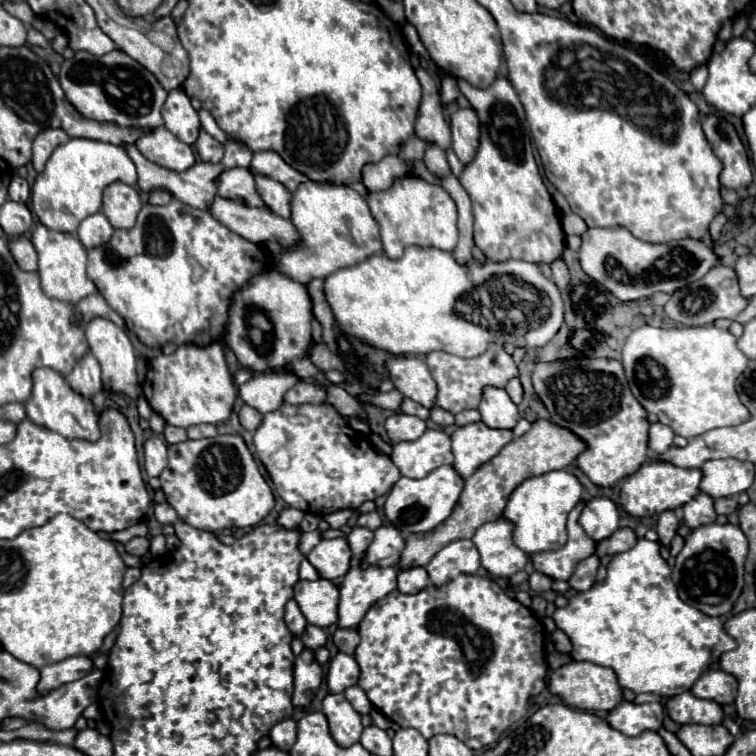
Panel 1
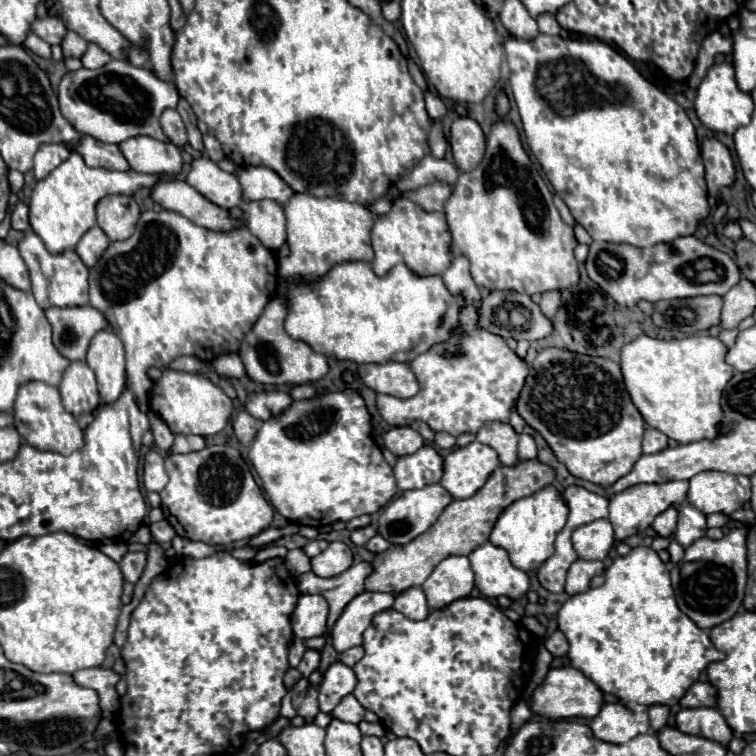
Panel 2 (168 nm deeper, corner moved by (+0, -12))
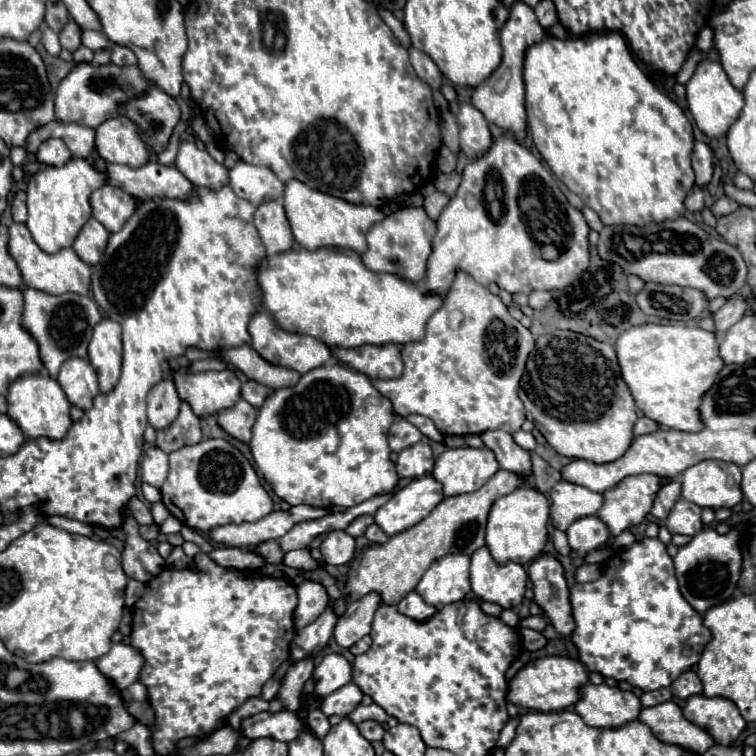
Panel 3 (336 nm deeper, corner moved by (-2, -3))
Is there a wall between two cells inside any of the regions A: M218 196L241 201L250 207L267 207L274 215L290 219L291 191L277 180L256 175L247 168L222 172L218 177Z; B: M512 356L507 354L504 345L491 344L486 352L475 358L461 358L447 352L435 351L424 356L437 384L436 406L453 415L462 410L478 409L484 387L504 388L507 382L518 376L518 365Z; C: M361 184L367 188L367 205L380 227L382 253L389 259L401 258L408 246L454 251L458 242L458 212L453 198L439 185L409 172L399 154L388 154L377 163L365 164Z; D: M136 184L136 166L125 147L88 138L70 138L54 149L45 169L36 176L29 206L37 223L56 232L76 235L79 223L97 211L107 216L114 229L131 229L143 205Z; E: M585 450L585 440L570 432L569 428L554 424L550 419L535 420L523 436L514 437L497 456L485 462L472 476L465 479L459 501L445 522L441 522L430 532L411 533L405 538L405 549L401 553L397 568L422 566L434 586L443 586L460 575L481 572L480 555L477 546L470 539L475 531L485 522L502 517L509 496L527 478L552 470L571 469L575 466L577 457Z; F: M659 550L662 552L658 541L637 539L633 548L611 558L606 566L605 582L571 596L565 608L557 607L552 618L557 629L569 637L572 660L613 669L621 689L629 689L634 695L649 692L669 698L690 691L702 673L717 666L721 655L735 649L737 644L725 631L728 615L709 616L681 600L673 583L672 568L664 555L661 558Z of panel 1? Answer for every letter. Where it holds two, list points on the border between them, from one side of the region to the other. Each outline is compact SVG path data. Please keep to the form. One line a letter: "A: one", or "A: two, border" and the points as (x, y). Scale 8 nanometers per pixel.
A: two, border (255, 174), (253, 182), (261, 201), (266, 206)
B: one
C: two, border (409, 172), (397, 177), (386, 189), (369, 193)
D: two, border (134, 186), (120, 180), (109, 183), (104, 188), (100, 210)
E: two, border (469, 539), (455, 539), (446, 544), (424, 567)
F: one

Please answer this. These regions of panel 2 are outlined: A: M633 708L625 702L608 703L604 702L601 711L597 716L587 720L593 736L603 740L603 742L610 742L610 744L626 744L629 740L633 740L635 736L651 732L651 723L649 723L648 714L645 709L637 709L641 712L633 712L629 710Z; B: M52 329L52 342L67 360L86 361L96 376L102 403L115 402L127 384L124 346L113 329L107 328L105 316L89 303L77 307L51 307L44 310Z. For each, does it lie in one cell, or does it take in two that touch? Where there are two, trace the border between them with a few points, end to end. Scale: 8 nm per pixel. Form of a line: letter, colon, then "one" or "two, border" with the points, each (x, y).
A: one
B: two, border (106, 328), (101, 329), (90, 340), (85, 359)

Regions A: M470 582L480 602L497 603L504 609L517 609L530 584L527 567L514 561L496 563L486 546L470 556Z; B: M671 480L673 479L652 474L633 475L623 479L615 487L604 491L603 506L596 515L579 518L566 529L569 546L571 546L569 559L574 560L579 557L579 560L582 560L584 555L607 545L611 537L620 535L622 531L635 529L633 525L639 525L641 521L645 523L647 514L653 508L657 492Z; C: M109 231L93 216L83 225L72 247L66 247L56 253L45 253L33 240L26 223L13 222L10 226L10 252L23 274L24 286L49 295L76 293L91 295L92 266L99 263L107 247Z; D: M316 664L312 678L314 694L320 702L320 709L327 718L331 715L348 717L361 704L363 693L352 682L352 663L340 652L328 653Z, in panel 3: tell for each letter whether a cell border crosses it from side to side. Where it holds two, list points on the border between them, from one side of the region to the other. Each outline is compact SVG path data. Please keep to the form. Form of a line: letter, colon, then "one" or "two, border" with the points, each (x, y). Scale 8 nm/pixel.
A: one
B: two, border (595, 515), (606, 524), (611, 536)
C: two, border (71, 248), (81, 257), (91, 266)
D: two, border (351, 682), (343, 684), (337, 690), (318, 699)

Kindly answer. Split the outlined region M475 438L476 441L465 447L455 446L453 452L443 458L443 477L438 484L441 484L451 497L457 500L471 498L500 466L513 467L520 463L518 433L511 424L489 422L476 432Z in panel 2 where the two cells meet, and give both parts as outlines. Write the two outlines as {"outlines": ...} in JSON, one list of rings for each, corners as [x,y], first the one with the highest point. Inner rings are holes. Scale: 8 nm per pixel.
{"outlines":[[[[489,422],[476,432],[476,441],[497,452],[501,466],[513,467],[520,463],[518,433],[509,423]]],[[[474,441],[465,447],[455,446],[453,452],[443,458],[443,477],[438,484],[441,484],[454,499],[471,498],[485,485],[493,471],[500,466],[497,452],[494,452],[493,448],[486,446],[486,444]]]]}

